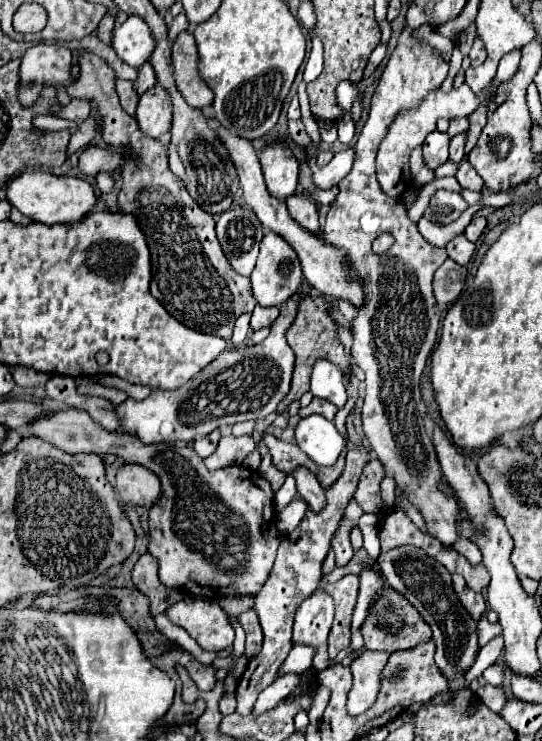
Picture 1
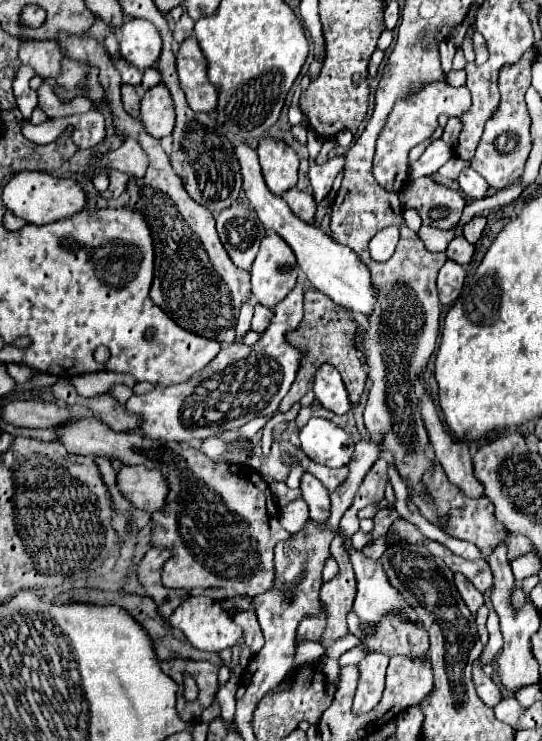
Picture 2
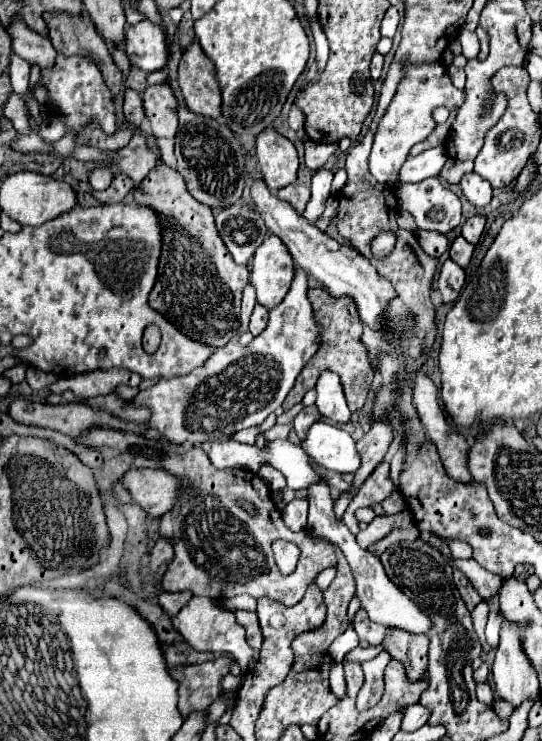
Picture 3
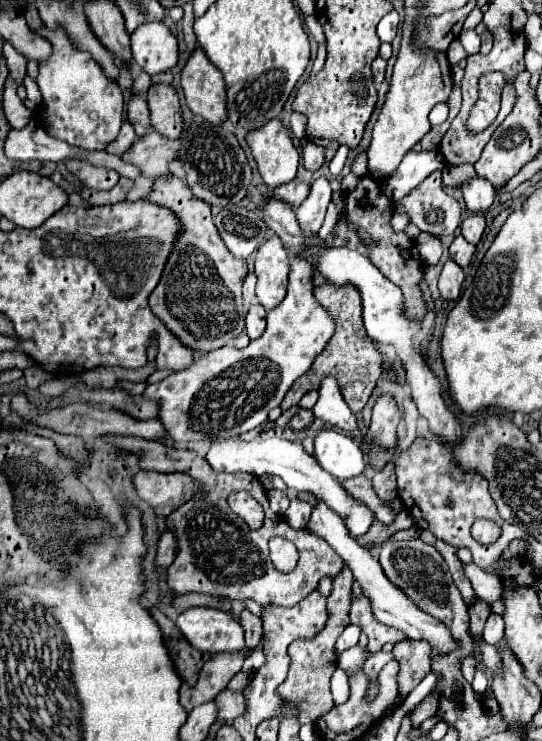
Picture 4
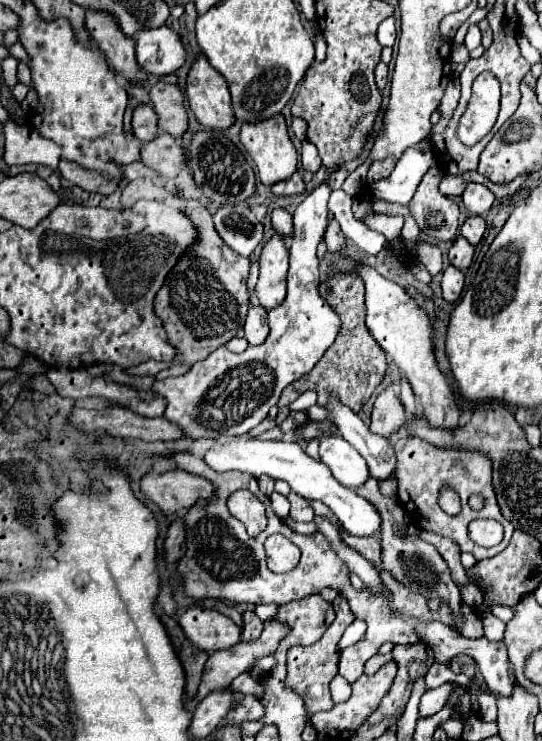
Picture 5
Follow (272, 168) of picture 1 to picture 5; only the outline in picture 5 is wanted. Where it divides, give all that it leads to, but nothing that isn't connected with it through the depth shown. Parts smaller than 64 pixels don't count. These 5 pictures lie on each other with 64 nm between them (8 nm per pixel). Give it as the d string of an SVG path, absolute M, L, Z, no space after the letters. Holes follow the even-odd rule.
M276 114L270 120L262 120L260 124L242 124L240 142L244 144L246 152L252 156L262 184L274 186L282 180L288 180L296 172L298 152L296 152L292 140L288 136L288 128L286 128L286 122L284 122L282 114Z

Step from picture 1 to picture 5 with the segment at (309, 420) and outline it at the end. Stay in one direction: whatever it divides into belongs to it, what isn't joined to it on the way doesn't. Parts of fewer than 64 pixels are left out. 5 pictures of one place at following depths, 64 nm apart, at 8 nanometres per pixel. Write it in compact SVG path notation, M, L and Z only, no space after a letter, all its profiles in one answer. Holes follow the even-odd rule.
M340 434L324 436L320 440L320 460L330 468L342 486L358 488L368 478L366 460Z

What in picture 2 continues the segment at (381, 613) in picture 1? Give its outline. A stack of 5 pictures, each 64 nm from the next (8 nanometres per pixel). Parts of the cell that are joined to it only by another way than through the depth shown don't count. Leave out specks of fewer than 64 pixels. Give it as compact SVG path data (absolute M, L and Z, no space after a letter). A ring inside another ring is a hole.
M386 614L378 622L378 630L366 636L366 648L380 648L386 656L422 656L428 652L428 632L418 622Z

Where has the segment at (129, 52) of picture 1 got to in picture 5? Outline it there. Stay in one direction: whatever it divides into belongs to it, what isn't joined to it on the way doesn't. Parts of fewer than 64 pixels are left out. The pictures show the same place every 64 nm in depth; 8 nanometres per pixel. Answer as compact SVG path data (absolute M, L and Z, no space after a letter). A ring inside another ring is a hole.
M168 26L144 28L134 36L134 40L138 66L152 78L172 74L184 64L184 46L178 34Z

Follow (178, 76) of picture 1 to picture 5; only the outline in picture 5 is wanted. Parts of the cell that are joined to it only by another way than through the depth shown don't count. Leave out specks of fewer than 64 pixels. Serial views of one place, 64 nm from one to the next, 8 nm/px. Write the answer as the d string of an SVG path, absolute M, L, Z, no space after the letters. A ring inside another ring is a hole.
M198 54L188 78L186 96L196 120L212 130L226 130L234 124L230 92L224 76L216 72L204 54Z

